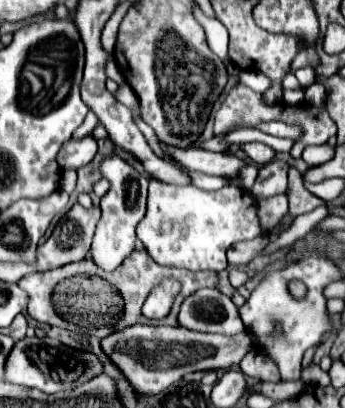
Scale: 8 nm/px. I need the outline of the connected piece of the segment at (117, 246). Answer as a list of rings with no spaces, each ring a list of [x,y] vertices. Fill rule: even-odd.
[[[118,155],[108,157],[102,167],[102,175],[110,181],[110,191],[102,197],[100,207],[102,207],[102,217],[96,227],[96,235],[92,241],[90,257],[92,261],[112,273],[136,247],[136,225],[146,213],[146,191],[148,191],[148,177],[138,173],[134,167],[130,167],[124,159]]]

